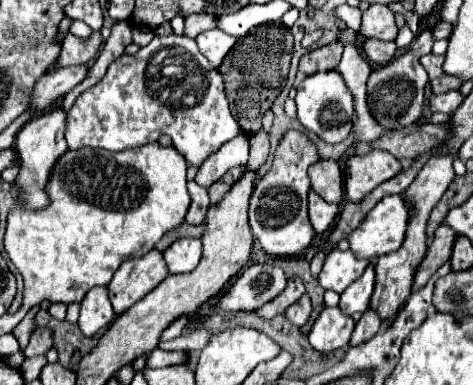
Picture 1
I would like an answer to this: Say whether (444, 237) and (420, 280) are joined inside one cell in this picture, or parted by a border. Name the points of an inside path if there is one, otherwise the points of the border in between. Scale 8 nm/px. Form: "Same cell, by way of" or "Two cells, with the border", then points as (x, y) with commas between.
Same cell, by way of (431, 259)

